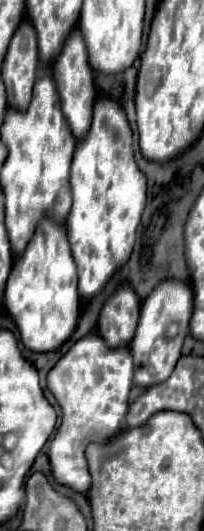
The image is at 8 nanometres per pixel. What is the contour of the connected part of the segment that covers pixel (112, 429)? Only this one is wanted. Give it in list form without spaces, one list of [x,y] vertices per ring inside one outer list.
[[[88,334],[76,340],[48,372],[48,388],[62,408],[62,422],[48,450],[52,474],[60,484],[66,484],[76,492],[86,492],[90,488],[90,474],[84,456],[86,446],[90,442],[104,442],[124,430],[132,372],[134,364],[130,348],[110,348],[98,334]]]

